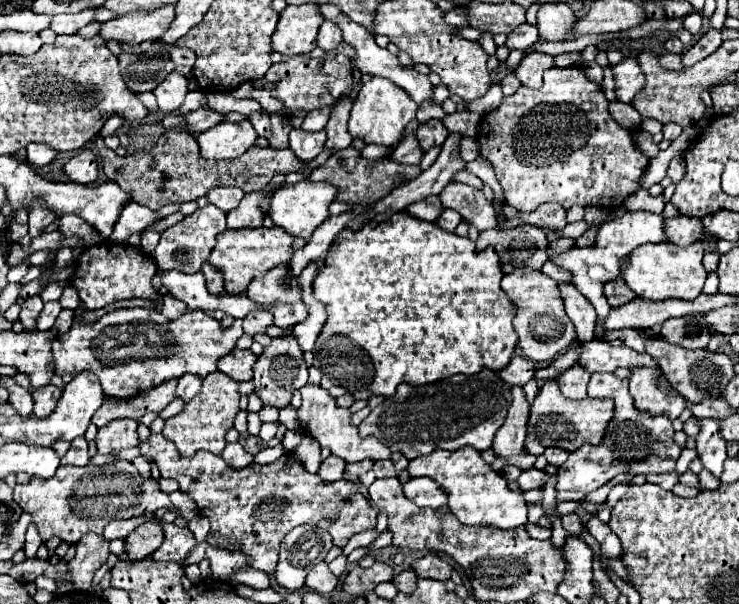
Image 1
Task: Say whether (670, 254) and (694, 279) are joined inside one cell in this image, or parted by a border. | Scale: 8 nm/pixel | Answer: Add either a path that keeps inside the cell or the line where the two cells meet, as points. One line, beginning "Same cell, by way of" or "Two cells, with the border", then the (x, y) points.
Same cell, by way of (677, 272)

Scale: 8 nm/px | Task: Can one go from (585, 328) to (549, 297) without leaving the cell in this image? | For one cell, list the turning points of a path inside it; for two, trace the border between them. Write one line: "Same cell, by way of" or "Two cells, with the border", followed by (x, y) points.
Two cells, with the border (559, 284), (559, 291), (564, 301), (565, 311), (575, 326), (578, 340)

